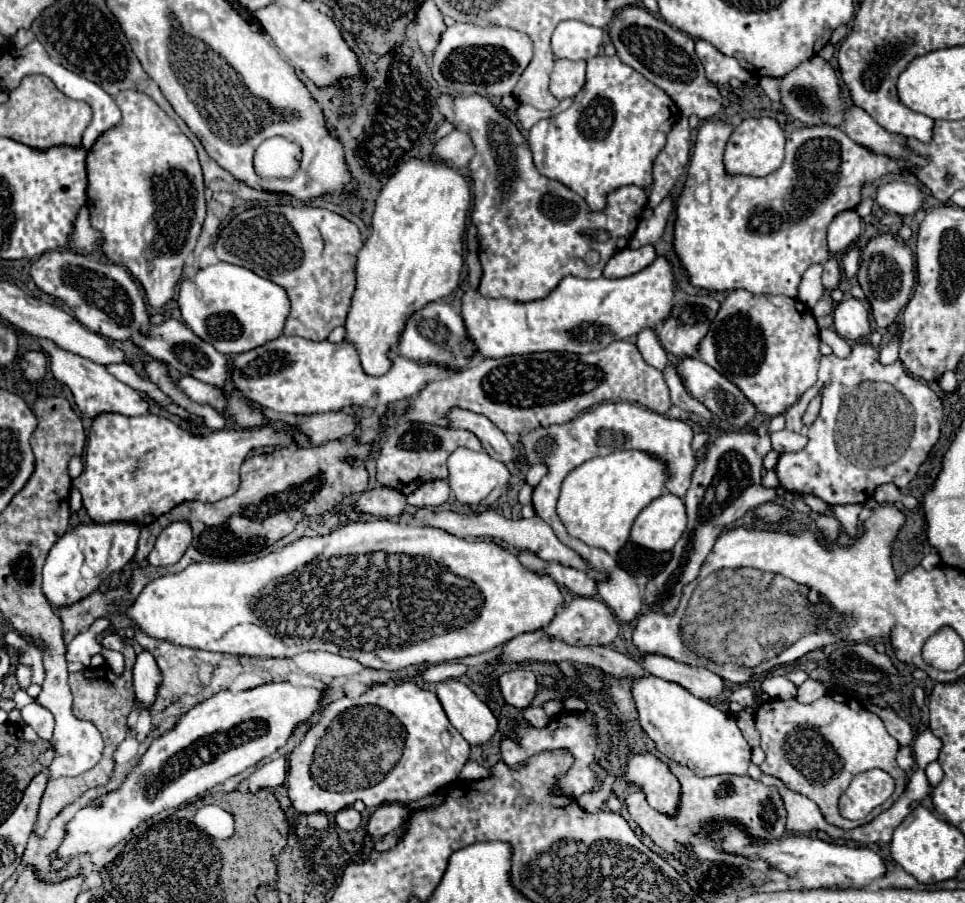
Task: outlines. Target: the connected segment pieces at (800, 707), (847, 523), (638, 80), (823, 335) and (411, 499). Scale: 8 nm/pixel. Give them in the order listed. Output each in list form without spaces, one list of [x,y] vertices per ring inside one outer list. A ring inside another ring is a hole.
[[[826,694],[812,704],[800,704],[798,700],[766,700],[756,708],[754,720],[762,734],[762,750],[766,754],[760,770],[780,778],[790,790],[814,800],[828,824],[846,830],[862,826],[889,809],[906,788],[906,772],[896,764],[900,744],[886,732],[884,722],[852,694]],[[872,768],[888,772],[896,780],[896,790],[890,800],[879,806],[879,812],[873,810],[862,820],[846,820],[838,812],[838,798],[848,788],[854,774]]]
[[[846,504],[846,506],[834,506],[832,514],[840,520],[840,524],[846,528],[846,532],[850,536],[856,534],[856,526],[858,526],[858,514],[860,514],[862,506],[860,504]]]
[[[598,54],[588,60],[586,84],[576,94],[574,104],[562,114],[534,124],[528,132],[528,146],[534,154],[534,164],[542,176],[562,182],[586,200],[588,210],[600,212],[604,210],[606,194],[620,186],[636,184],[640,188],[650,188],[654,158],[664,148],[666,134],[678,118],[680,110],[664,90],[646,80],[634,68],[622,64],[618,56]]]
[[[829,328],[820,330],[820,338],[828,344],[830,348],[832,348],[833,353],[836,354],[836,356],[840,356],[840,358],[846,358],[851,352],[851,347],[847,341]]]
[[[434,480],[428,484],[422,484],[418,490],[414,490],[408,496],[408,504],[412,506],[426,506],[426,508],[436,508],[442,506],[450,496],[450,486],[446,480]]]

